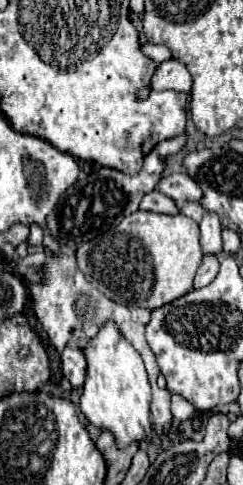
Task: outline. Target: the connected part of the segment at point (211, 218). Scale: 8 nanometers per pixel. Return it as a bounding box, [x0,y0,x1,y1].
[201,212,221,254]

